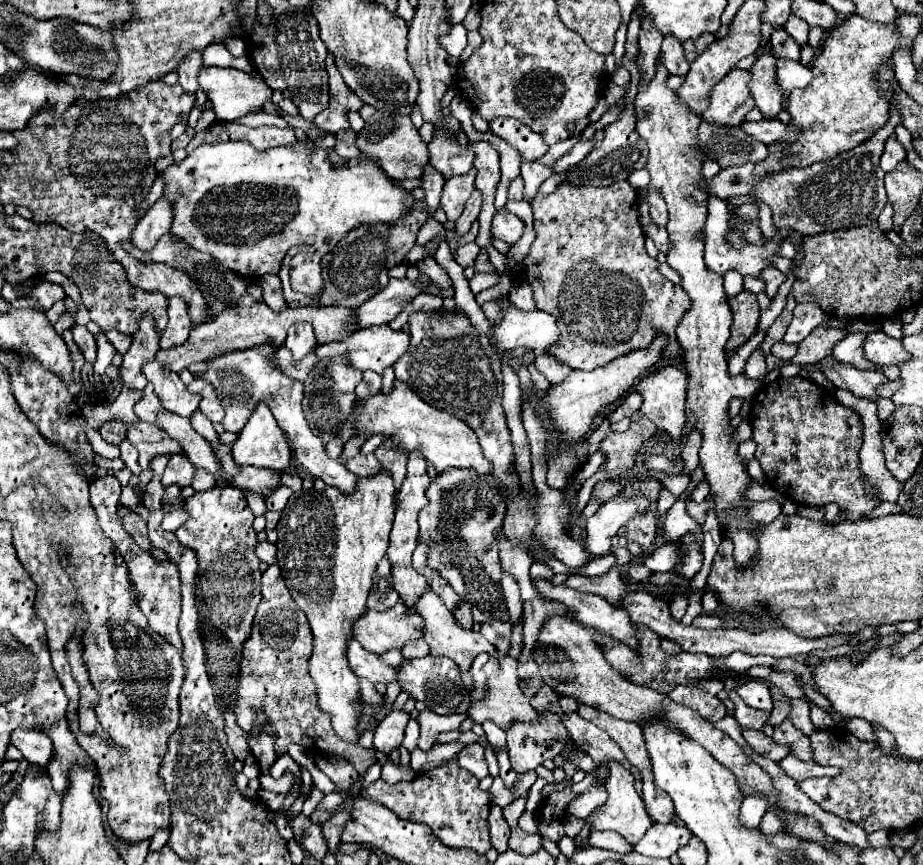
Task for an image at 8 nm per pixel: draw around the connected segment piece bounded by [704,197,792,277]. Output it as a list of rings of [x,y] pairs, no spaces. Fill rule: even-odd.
[[[710,197],[708,201],[708,221],[706,221],[706,255],[704,261],[708,265],[710,271],[716,271],[720,275],[724,275],[726,271],[738,271],[742,277],[750,275],[750,277],[758,277],[766,267],[772,265],[772,259],[778,255],[776,249],[784,243],[784,239],[792,233],[792,229],[780,229],[780,233],[776,233],[772,239],[768,239],[766,245],[750,245],[744,243],[740,249],[732,247],[728,243],[728,231],[732,231],[732,227],[728,225],[730,217],[728,217],[728,203],[724,199],[718,197]]]

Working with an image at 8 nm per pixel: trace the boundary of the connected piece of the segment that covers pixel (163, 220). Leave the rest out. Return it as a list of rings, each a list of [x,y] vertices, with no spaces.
[[[162,197],[134,227],[132,245],[142,253],[150,253],[158,239],[168,233],[172,221],[172,205]]]

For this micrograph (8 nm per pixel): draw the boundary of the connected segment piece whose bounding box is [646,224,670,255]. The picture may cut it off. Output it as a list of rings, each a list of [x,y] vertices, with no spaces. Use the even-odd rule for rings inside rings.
[[[652,224],[646,233],[648,237],[652,238],[657,249],[667,255],[668,251],[670,251],[670,241],[666,228],[660,228],[655,224]]]

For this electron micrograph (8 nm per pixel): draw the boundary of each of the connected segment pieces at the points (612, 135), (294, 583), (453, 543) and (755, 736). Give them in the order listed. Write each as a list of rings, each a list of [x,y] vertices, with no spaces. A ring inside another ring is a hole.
[[[627,101],[624,107],[624,111],[620,113],[620,117],[606,125],[604,133],[604,141],[598,143],[594,147],[594,151],[582,161],[578,163],[576,167],[570,167],[568,169],[568,177],[564,179],[564,183],[572,183],[572,185],[594,185],[594,187],[606,187],[614,181],[622,181],[622,179],[628,179],[632,171],[636,169],[644,169],[646,167],[646,159],[648,159],[648,145],[646,141],[636,133],[636,107],[631,101]]]
[[[384,469],[372,477],[360,477],[358,487],[352,495],[344,495],[334,487],[326,487],[320,493],[315,490],[295,492],[290,497],[288,505],[284,507],[276,527],[278,531],[276,557],[282,569],[282,577],[286,581],[286,587],[292,599],[306,613],[312,635],[314,635],[314,651],[308,661],[308,671],[316,685],[318,705],[324,713],[330,715],[336,735],[348,743],[358,743],[360,739],[358,719],[362,713],[362,703],[360,703],[358,677],[352,673],[348,659],[344,657],[344,649],[348,649],[346,647],[348,637],[354,637],[352,633],[354,621],[364,617],[364,613],[368,611],[366,599],[372,587],[372,575],[376,571],[378,561],[386,555],[388,535],[394,521],[394,493],[396,489],[394,489],[392,477]],[[300,492],[306,497],[294,497],[294,494]]]
[[[446,469],[440,473],[426,489],[428,505],[420,511],[420,541],[428,545],[428,565],[436,569],[442,577],[448,579],[452,589],[462,595],[462,599],[472,607],[472,615],[476,623],[484,623],[490,617],[506,619],[508,611],[504,605],[504,597],[500,591],[500,559],[498,559],[498,543],[494,531],[502,527],[502,519],[506,513],[506,489],[504,485],[492,477],[480,477],[474,469]]]
[[[740,727],[740,731],[742,731],[742,737],[746,739],[746,743],[766,759],[780,761],[790,753],[788,747],[774,743],[774,739],[766,737],[762,731],[752,731],[752,729],[746,729],[746,727]]]

